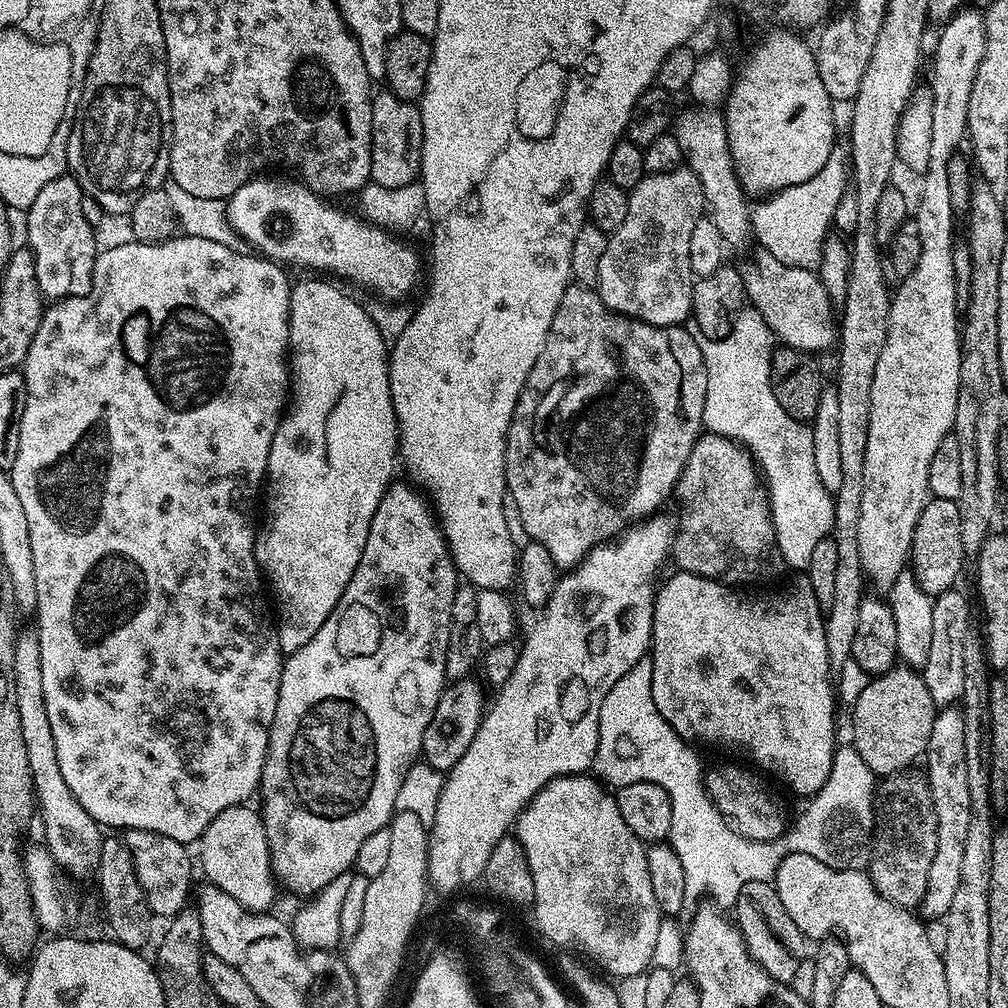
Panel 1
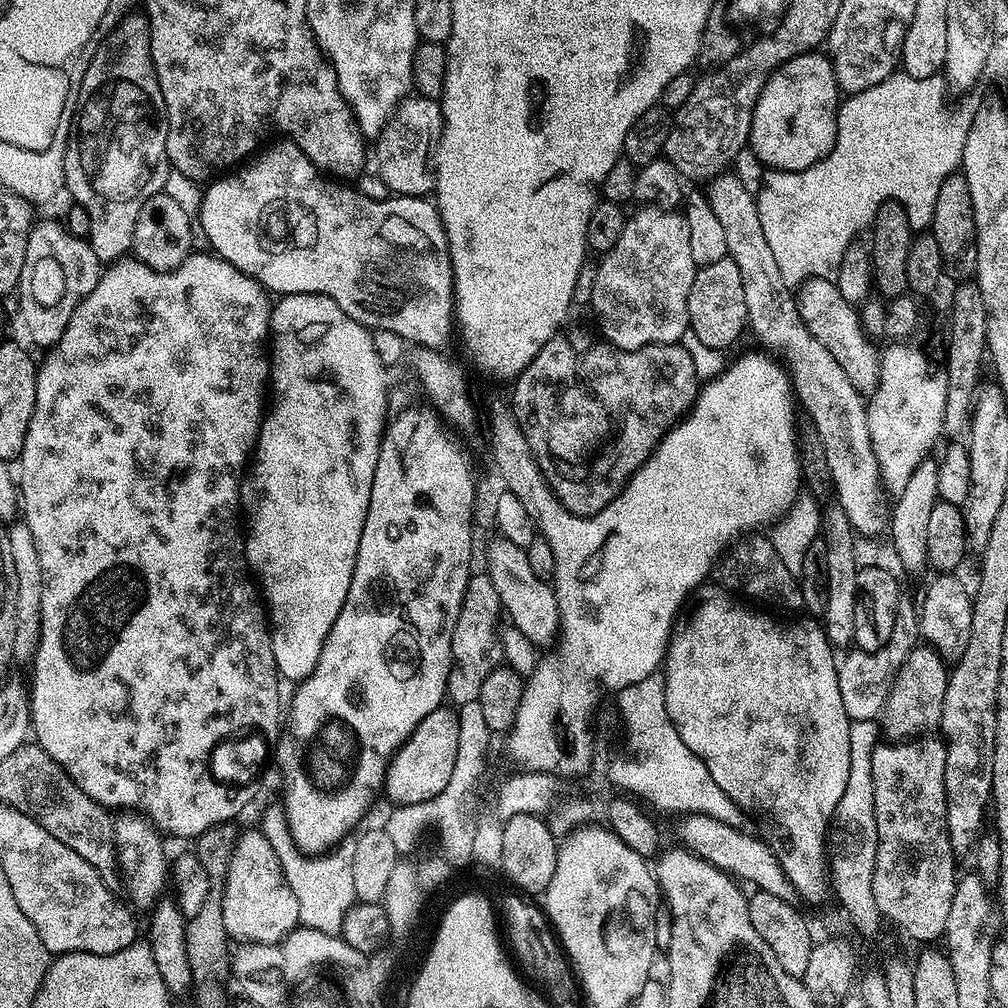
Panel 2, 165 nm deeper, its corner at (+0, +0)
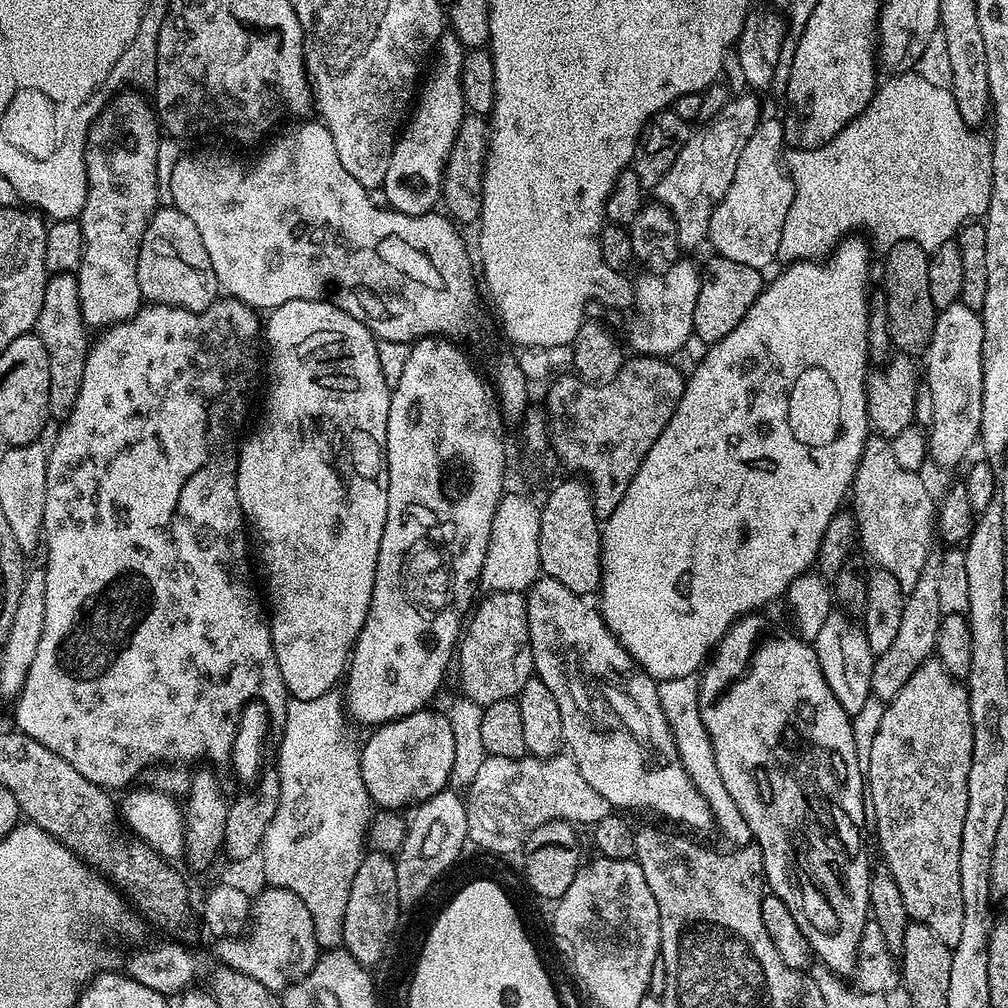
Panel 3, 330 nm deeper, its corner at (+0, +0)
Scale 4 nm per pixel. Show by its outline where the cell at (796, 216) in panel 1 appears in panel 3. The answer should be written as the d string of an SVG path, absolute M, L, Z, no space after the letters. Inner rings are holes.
M919 71L897 72L887 77L888 81L881 83L872 100L845 126L832 140L826 141L819 148L798 148L789 151L786 156L786 171L792 178L794 195L792 205L784 213L784 219L780 226L780 250L779 259L784 262L795 262L797 260L819 261L827 257L832 249L841 240L853 234L865 234L869 232L878 243L884 244L885 249L893 248L900 240L913 240L922 246L922 250L931 254L938 250L947 240L953 239L956 233L967 222L975 221L983 217L990 206L990 190L992 189L992 154L987 139L979 140L977 133L962 122L962 114L958 114L956 99L952 97L951 91L924 76L919 76Z

